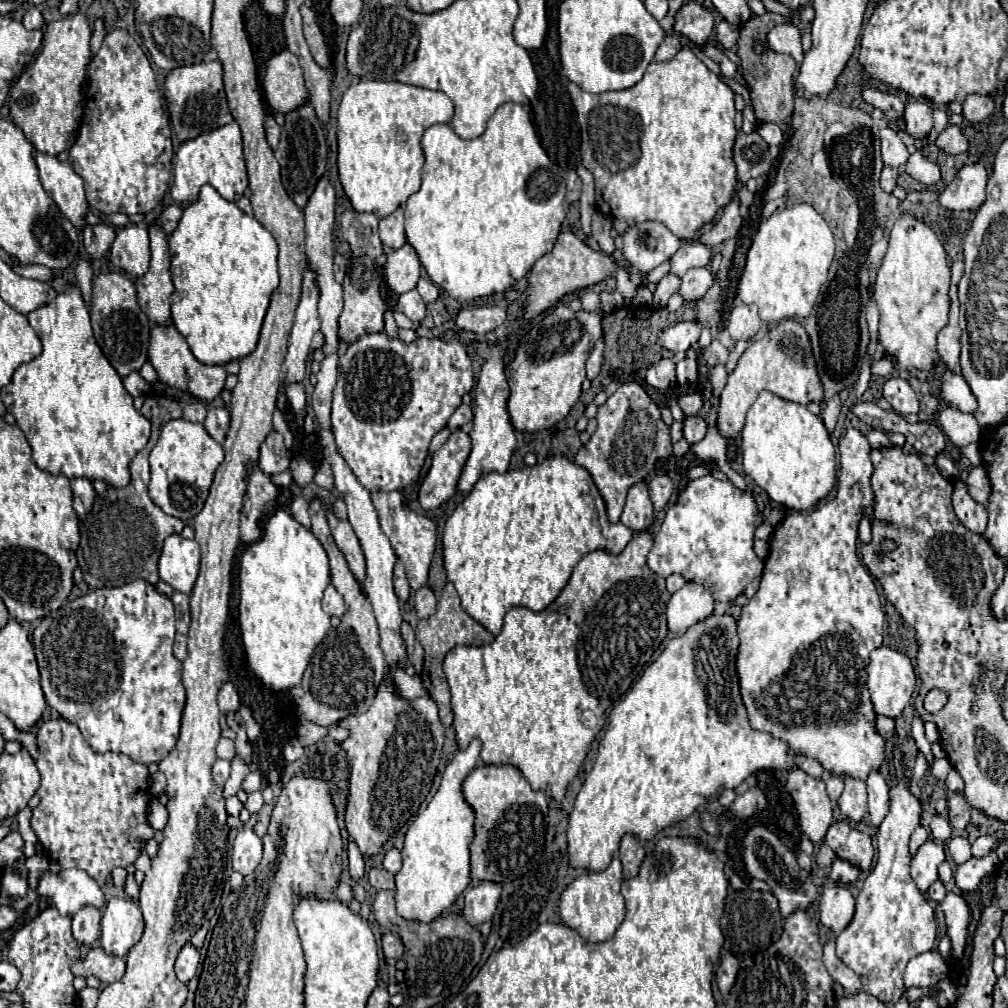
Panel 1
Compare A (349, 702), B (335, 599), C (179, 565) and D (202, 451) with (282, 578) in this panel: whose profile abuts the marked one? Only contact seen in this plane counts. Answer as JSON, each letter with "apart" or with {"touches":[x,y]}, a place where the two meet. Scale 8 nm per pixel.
{"A":{"touches":[325,553]},"B":{"touches":[321,604]},"C":"apart","D":"apart"}

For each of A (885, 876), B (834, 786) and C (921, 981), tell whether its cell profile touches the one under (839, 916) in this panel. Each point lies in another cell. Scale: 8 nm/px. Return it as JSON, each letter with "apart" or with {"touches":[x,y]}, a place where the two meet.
{"A":{"touches":[851,918]},"B":"apart","C":"apart"}

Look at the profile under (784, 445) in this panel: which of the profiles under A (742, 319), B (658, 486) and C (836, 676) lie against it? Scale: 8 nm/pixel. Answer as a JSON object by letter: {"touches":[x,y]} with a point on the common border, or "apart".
{"A":"apart","B":"apart","C":{"touches":[809,508]}}

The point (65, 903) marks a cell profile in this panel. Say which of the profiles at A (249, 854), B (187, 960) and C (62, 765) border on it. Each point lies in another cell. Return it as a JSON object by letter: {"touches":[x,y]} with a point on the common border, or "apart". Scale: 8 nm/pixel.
{"A":"apart","B":"apart","C":{"touches":[87,873]}}

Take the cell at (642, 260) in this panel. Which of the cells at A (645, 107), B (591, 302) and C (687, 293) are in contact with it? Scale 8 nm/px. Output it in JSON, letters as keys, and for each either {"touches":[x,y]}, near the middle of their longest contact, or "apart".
{"A":{"touches":[663,225]},"B":"apart","C":"apart"}

